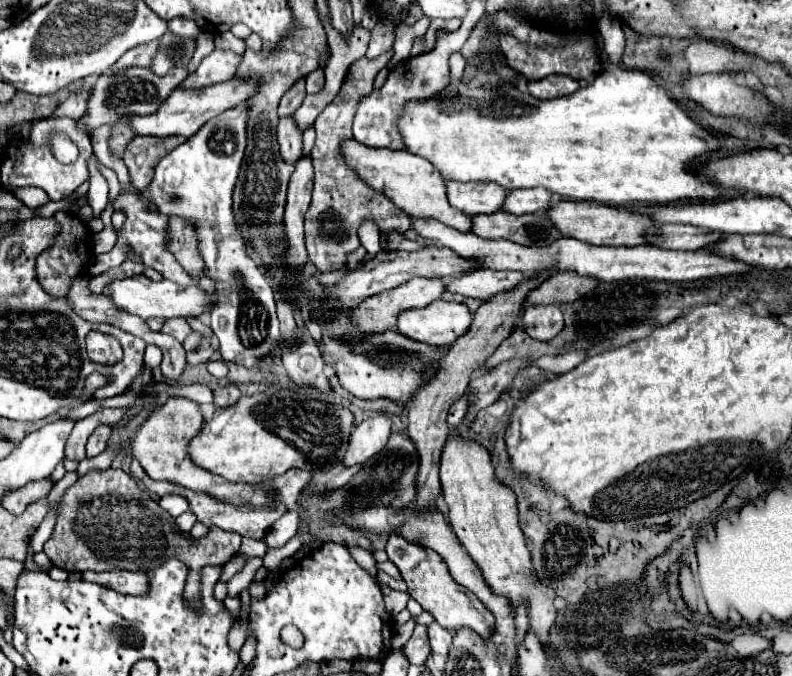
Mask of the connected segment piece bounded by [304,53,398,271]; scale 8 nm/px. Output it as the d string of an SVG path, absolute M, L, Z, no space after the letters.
M384 53L376 59L358 59L350 65L348 75L342 83L340 93L336 95L330 104L319 114L314 122L316 127L316 143L312 149L312 163L314 163L314 191L312 191L312 203L310 209L306 211L306 219L304 219L304 229L306 229L306 251L310 261L318 267L318 271L346 271L346 257L356 251L360 247L360 239L358 239L358 227L364 221L374 221L374 219L398 219L398 213L394 211L394 203L386 201L386 197L382 197L380 193L374 193L364 181L358 181L358 177L352 173L352 169L348 169L342 161L340 155L340 143L344 139L352 137L352 119L354 119L354 101L358 101L358 97L362 97L362 93L370 93L372 81L376 77L376 73L386 67L386 63L390 61L392 53Z

